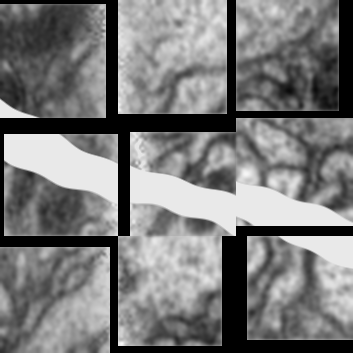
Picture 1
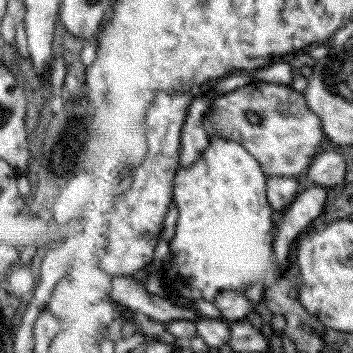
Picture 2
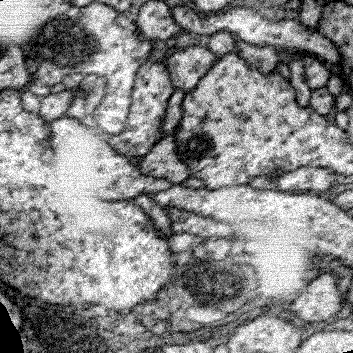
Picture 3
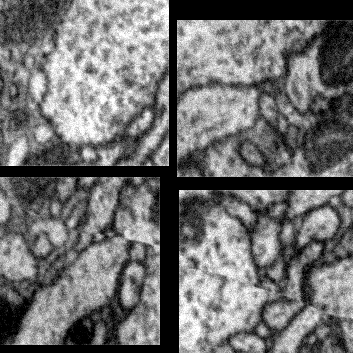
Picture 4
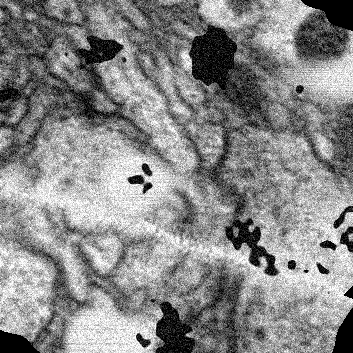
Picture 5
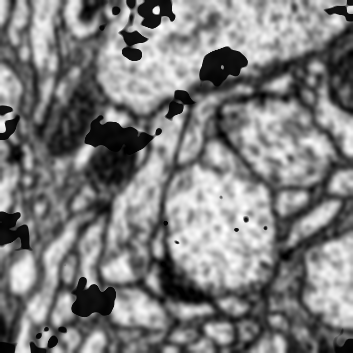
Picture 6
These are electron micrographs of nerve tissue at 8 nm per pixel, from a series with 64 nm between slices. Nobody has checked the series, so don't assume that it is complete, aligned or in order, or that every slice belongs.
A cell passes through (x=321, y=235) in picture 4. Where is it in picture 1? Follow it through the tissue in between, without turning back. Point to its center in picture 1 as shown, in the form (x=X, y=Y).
(x=341, y=165)

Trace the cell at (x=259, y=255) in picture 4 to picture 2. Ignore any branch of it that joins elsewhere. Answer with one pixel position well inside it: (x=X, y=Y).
(x=280, y=193)

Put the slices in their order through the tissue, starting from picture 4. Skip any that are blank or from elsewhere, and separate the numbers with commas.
4, 3, 1, 5, 2, 6

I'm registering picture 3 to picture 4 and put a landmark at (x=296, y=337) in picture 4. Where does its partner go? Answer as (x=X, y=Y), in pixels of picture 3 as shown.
(x=270, y=28)

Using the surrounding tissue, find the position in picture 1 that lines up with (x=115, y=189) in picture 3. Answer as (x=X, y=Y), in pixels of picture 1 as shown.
(x=186, y=98)

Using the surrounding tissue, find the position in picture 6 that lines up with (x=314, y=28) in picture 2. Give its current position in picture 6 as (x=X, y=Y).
(x=311, y=37)

